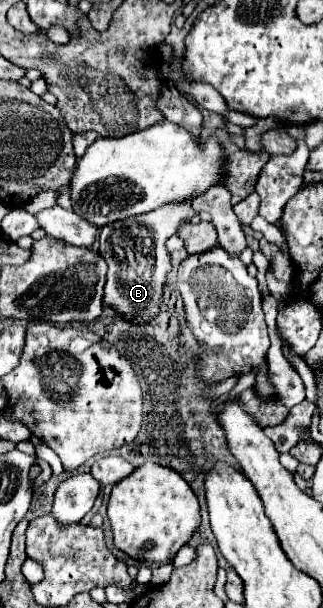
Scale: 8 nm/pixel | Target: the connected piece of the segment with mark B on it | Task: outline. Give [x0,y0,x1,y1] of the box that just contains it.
[100,201,194,323]

